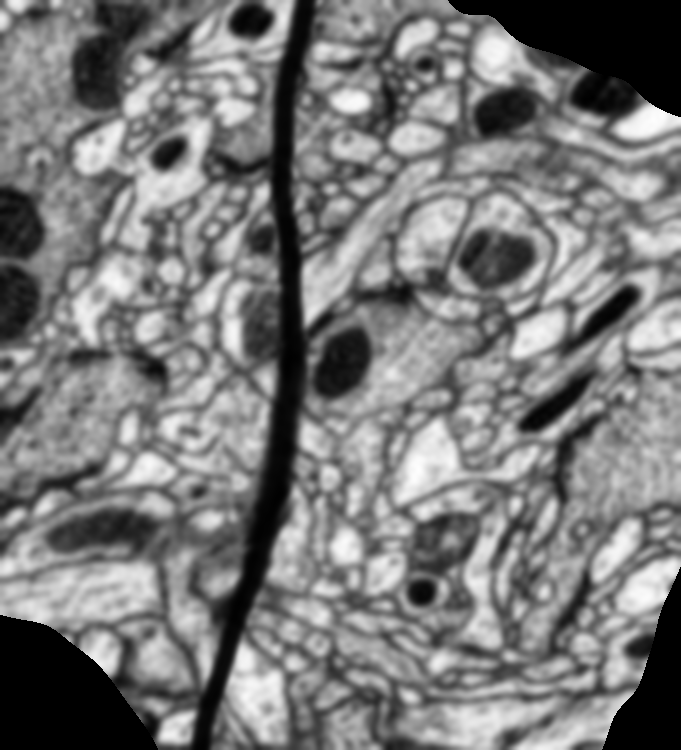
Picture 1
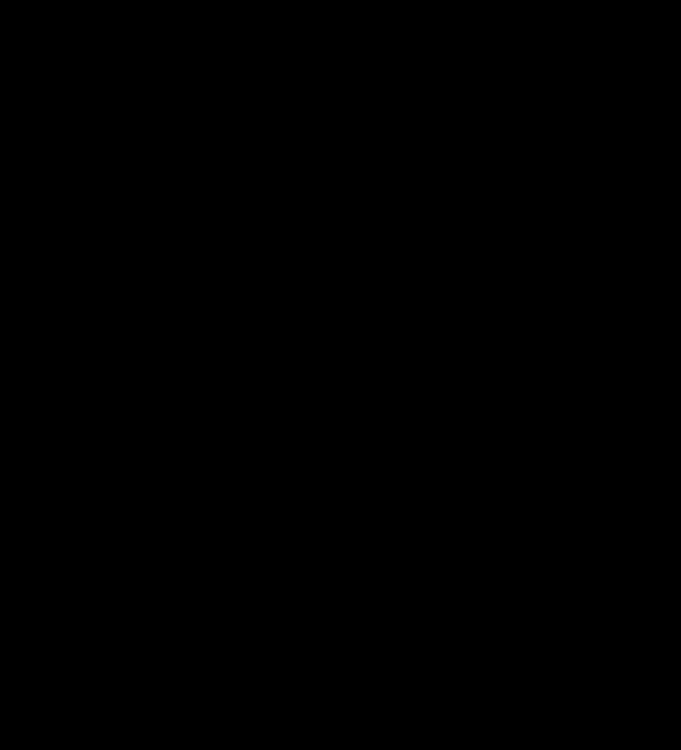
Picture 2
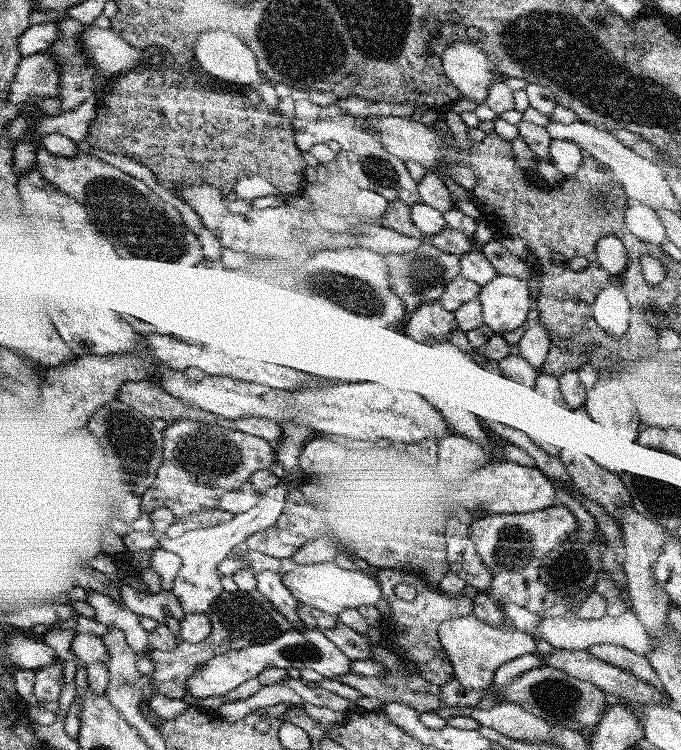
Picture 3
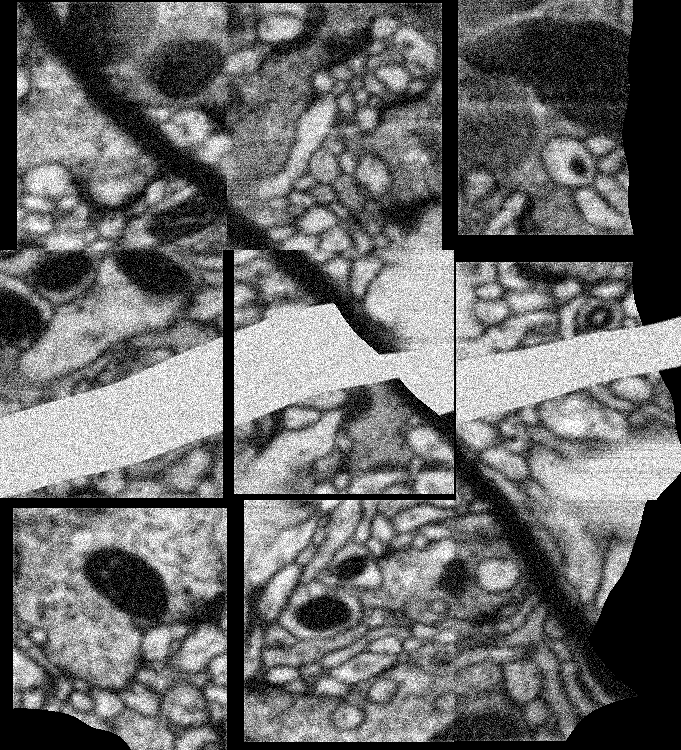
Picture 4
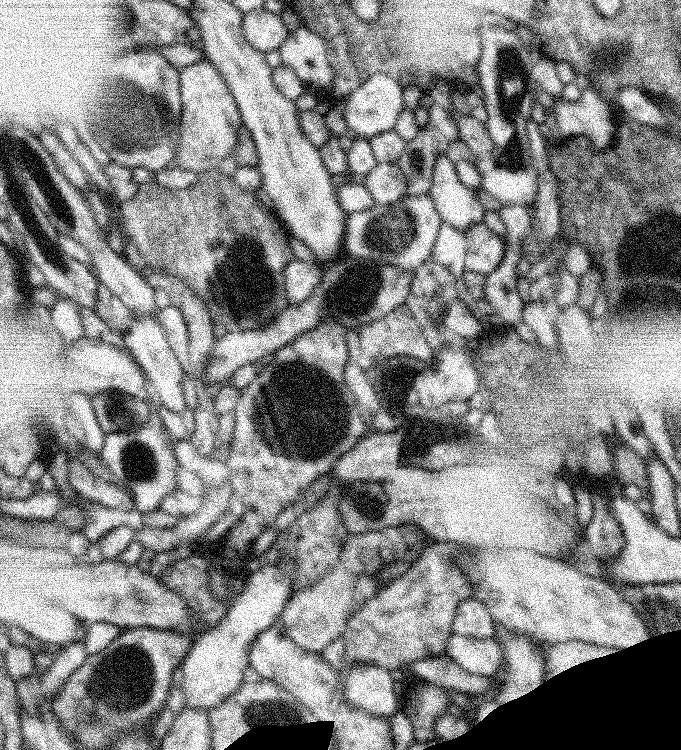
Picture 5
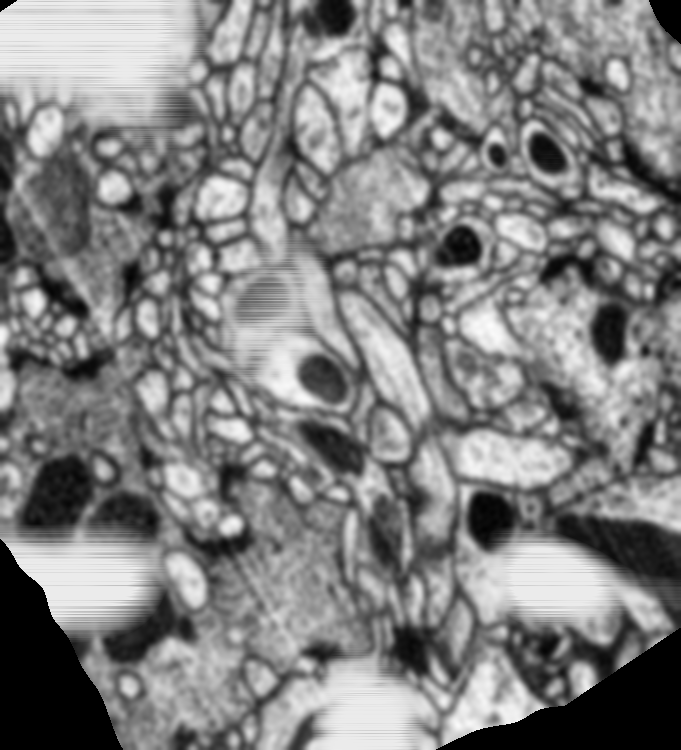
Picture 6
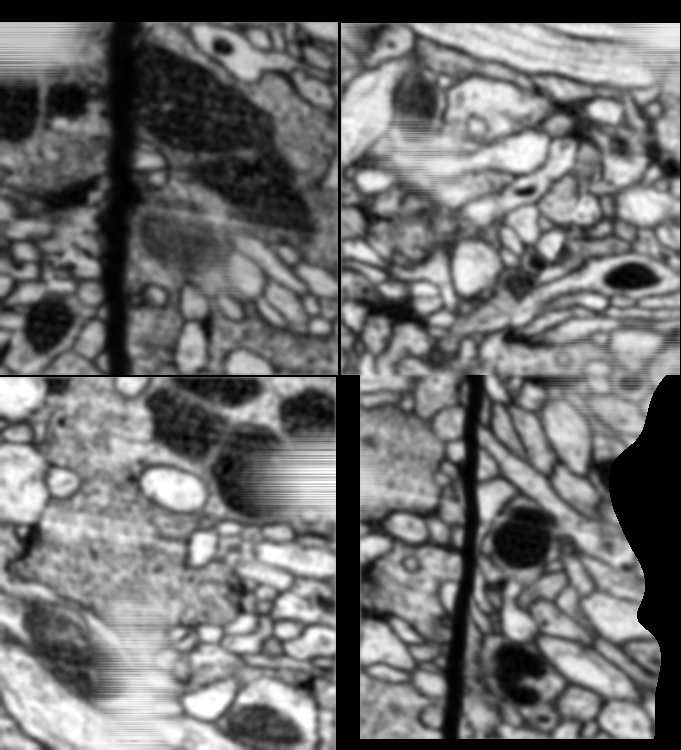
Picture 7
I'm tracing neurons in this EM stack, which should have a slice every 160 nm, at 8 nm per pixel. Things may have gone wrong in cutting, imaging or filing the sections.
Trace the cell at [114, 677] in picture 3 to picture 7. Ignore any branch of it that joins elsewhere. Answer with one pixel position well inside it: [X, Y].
[408, 340]

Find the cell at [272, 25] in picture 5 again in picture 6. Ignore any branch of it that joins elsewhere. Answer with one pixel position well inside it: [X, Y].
[224, 47]

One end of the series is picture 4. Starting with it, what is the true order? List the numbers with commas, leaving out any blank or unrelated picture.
4, 6, 7, 3, 1, 5

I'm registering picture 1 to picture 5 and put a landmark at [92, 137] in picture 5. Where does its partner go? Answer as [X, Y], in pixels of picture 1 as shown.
[542, 285]

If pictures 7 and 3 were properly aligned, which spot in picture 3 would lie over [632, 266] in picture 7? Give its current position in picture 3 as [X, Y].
[319, 639]

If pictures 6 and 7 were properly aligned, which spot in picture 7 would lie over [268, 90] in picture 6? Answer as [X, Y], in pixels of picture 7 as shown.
[506, 441]

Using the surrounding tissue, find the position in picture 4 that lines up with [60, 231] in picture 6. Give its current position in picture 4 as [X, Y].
[467, 118]

